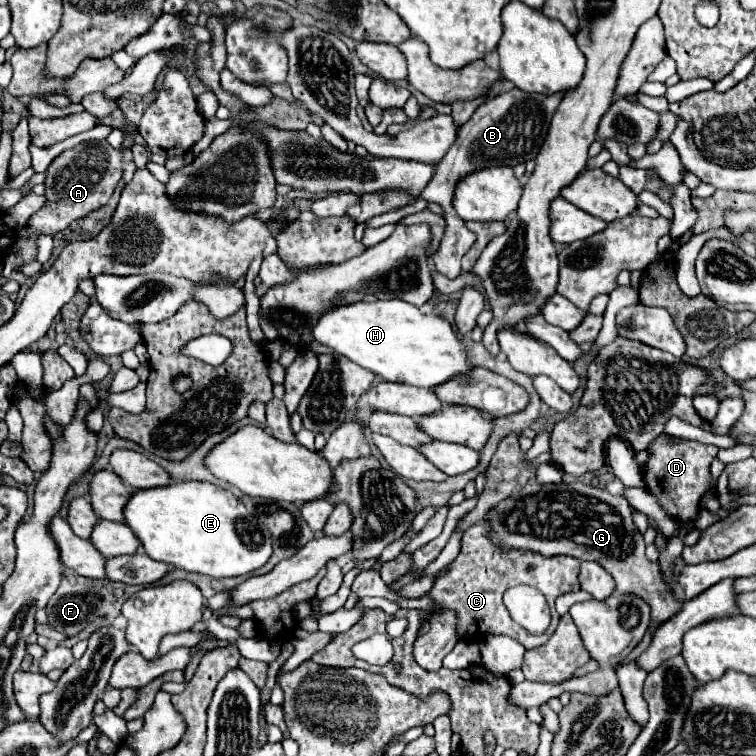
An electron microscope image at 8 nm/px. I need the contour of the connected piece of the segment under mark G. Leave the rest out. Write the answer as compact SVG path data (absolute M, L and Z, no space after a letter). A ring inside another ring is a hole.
M530 482L496 504L486 520L492 528L492 542L504 550L532 550L542 556L572 556L598 562L614 578L616 592L640 596L650 604L652 634L660 624L682 610L682 600L664 580L658 562L650 562L644 556L644 538L632 522L632 510L624 496L612 496L602 488L586 486L582 482Z

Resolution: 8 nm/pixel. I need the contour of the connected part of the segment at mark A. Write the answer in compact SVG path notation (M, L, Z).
M90 140L88 144L78 144L76 148L62 152L52 160L46 170L46 204L28 220L28 224L16 230L16 238L30 238L34 234L54 236L70 226L72 220L88 216L92 210L102 208L118 180L122 178L122 150L114 150L106 140Z

